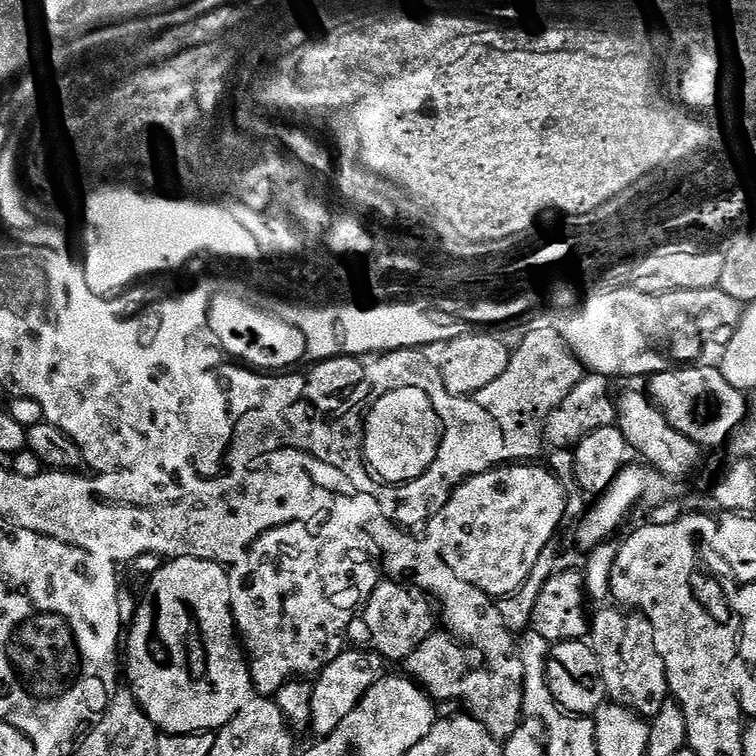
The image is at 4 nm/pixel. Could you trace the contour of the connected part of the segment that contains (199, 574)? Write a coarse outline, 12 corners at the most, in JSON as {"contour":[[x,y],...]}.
{"contour":[[178,556],[126,636],[161,733],[225,728],[254,695],[228,568]]}

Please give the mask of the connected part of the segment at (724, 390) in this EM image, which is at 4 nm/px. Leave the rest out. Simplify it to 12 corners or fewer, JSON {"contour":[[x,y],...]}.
{"contour":[[719,367],[647,381],[666,422],[701,449],[727,445],[745,393]]}

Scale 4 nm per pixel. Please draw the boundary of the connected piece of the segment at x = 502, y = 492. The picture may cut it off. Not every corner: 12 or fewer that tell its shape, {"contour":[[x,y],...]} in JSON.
{"contour":[[538,464],[471,476],[427,547],[493,598],[517,591],[563,525]]}

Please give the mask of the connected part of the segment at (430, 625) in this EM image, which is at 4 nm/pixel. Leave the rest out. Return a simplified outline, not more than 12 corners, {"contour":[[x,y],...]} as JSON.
{"contour":[[387,578],[362,609],[371,651],[403,662],[430,638],[433,601]]}

